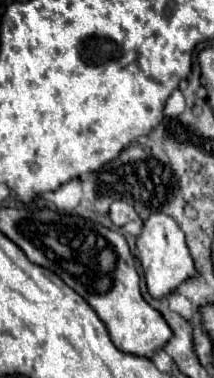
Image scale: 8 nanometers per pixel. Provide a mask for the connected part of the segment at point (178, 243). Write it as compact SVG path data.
M151 214L143 222L143 232L137 238L137 250L139 250L137 256L139 256L141 268L145 272L145 282L153 298L167 298L177 290L179 284L197 276L193 258L185 244L185 234L177 226L177 222L167 214Z

